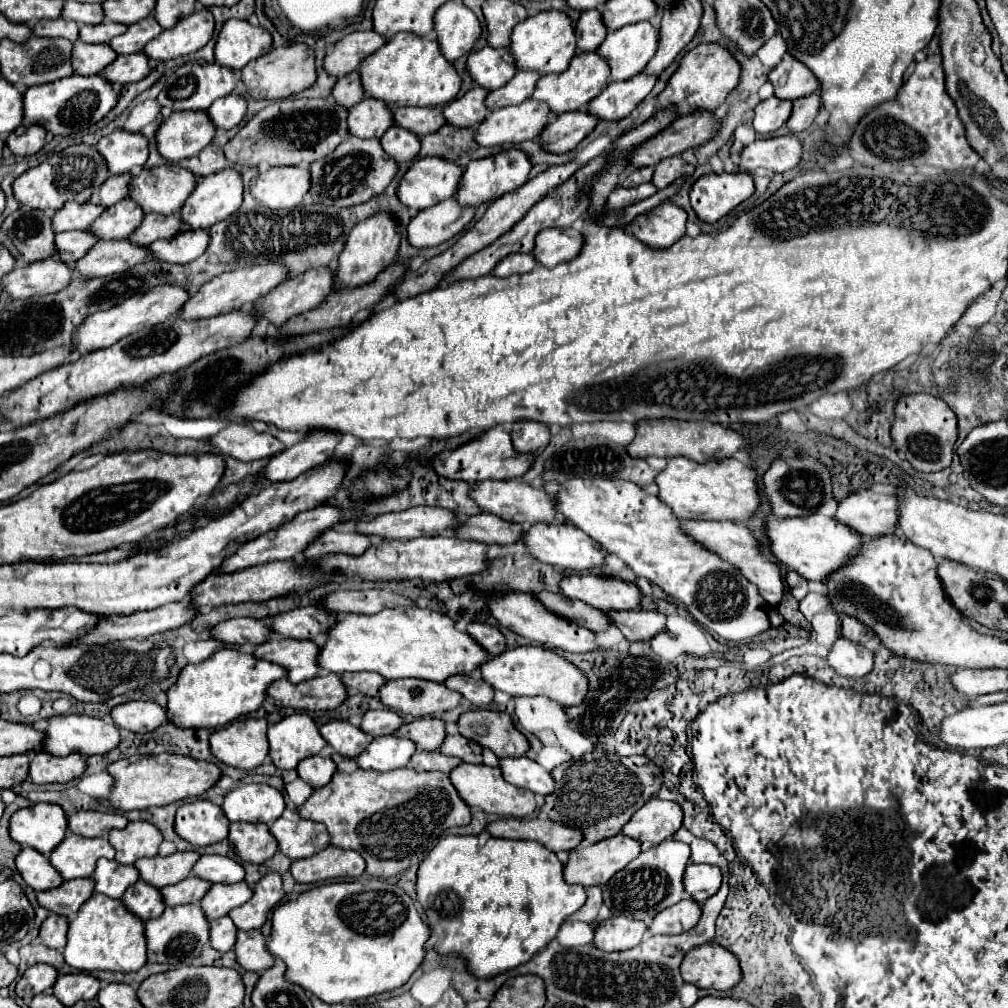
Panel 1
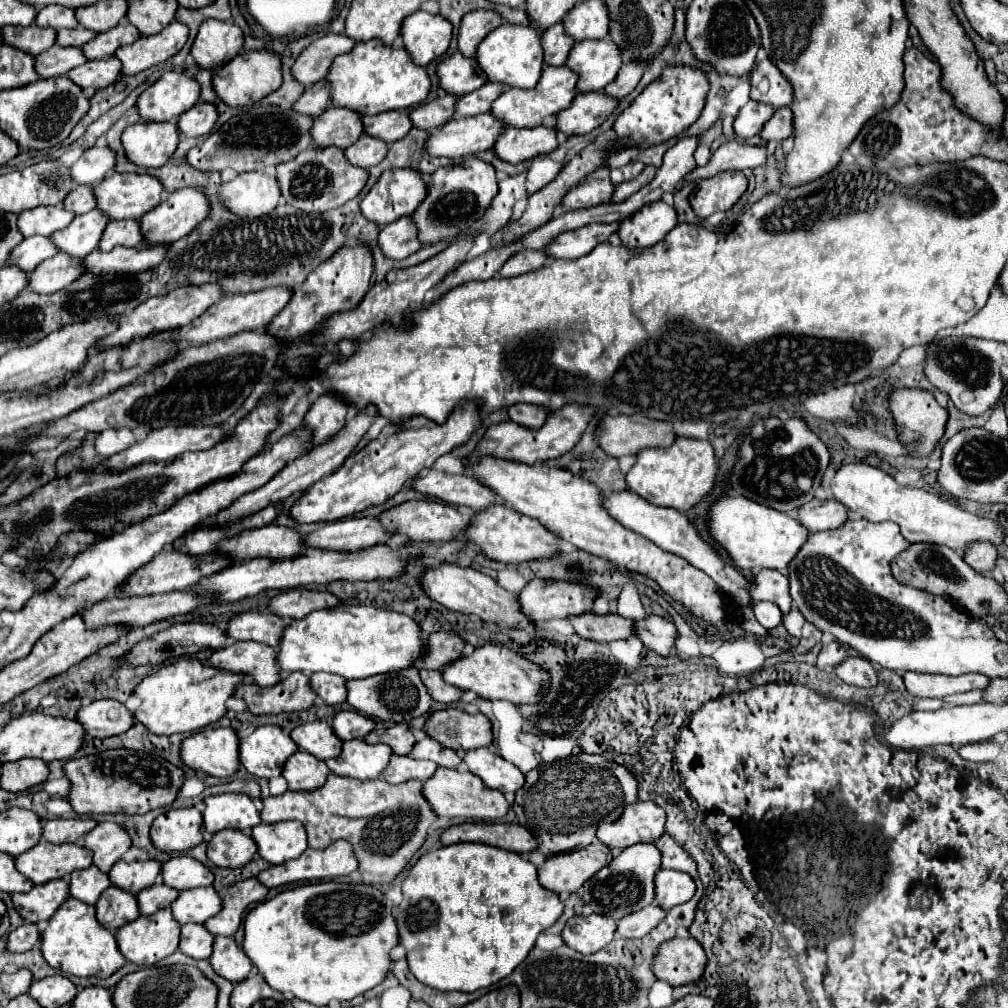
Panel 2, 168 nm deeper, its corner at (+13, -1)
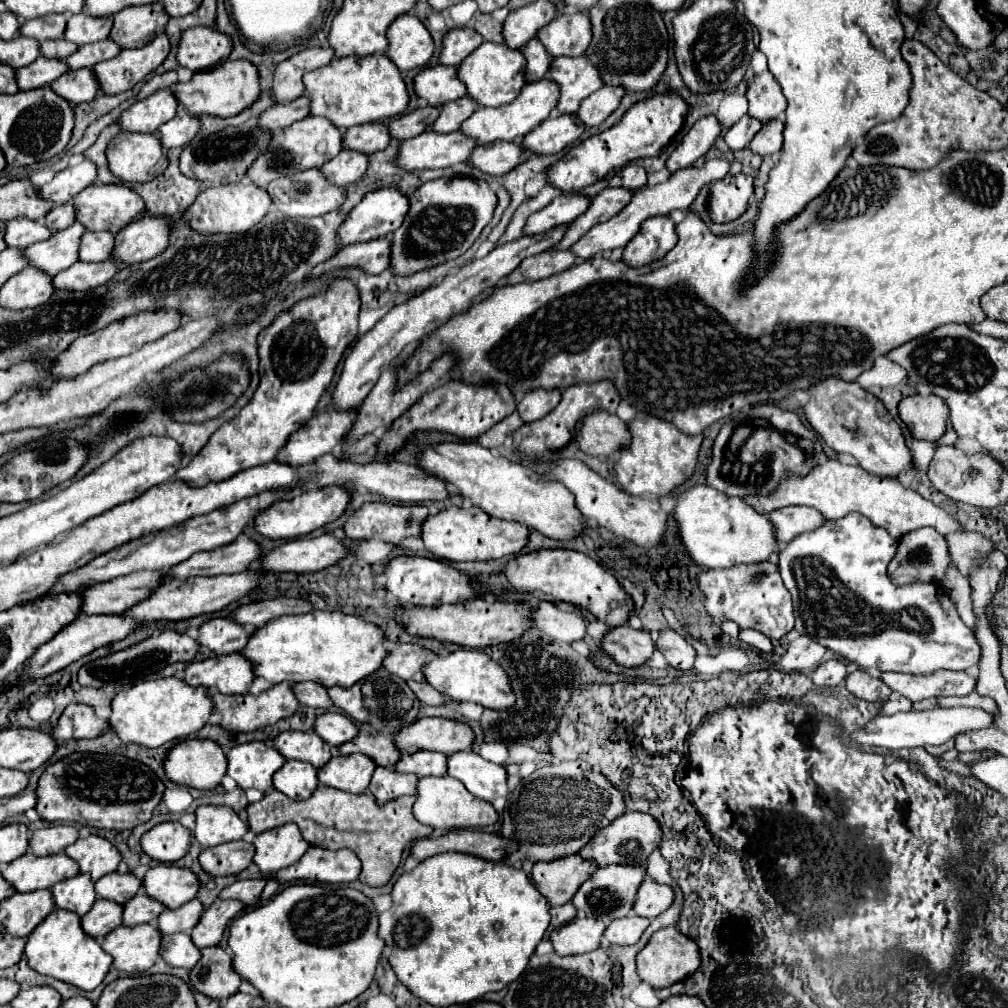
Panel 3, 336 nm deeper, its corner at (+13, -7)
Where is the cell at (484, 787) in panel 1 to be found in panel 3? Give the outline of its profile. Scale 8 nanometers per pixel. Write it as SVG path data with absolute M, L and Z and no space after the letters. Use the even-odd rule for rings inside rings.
M440 776L440 778L420 778L418 780L418 792L416 792L416 802L414 802L414 816L422 824L428 824L432 828L440 830L454 830L454 828L482 828L490 826L498 820L498 812L490 802L478 800L470 792L466 792L464 784L456 778L450 776Z

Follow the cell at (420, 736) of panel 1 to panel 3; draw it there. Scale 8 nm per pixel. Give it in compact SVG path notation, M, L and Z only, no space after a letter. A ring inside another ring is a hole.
M370 734L354 736L350 742L338 746L338 752L344 756L360 752L370 756L376 762L376 766L388 766L388 768L392 768L400 760L400 750L394 746L392 738L370 736Z

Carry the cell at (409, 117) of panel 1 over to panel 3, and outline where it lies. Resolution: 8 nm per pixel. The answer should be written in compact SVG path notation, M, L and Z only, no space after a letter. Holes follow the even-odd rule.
M368 122L368 124L352 126L342 136L342 148L362 152L362 154L384 150L388 142L390 142L388 128L382 122Z

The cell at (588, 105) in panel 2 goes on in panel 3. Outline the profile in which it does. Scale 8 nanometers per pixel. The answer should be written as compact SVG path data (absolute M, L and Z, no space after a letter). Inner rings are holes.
M550 116L542 124L538 124L528 136L522 140L522 148L532 154L556 154L568 144L576 142L582 134L580 120L572 116Z

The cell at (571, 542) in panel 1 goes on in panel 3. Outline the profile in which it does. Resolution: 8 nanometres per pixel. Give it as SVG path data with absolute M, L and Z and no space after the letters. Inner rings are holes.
M452 506L434 516L428 516L422 524L422 540L426 550L432 552L436 558L450 560L450 562L492 560L492 558L518 554L526 546L528 534L530 530L524 528L524 524L488 516L482 508L476 508L476 506L470 506L470 508Z

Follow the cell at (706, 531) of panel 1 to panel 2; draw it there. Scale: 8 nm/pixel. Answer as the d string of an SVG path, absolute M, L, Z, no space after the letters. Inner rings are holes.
M628 492L606 494L604 496L604 508L608 510L608 514L612 514L612 518L616 518L628 530L634 530L636 534L652 540L662 550L672 552L676 556L682 556L692 566L706 572L738 606L750 606L750 580L746 576L742 576L736 566L728 564L708 542L702 540L694 522L686 514L680 514L678 510L672 510L672 508L652 506L650 502L646 502L638 494L628 494Z

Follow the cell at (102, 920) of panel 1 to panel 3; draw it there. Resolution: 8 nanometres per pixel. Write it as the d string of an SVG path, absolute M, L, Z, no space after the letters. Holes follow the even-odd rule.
M58 908L52 910L44 918L44 922L40 922L34 928L34 932L26 938L24 956L28 960L28 966L34 972L72 984L82 990L94 990L104 980L104 976L112 966L112 956L108 956L100 948L100 944L82 930L80 916L68 910L58 910Z

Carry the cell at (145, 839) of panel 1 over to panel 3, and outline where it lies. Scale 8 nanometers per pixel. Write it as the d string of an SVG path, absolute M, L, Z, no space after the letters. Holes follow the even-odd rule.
M98 834L78 838L74 844L64 848L64 854L78 862L80 872L88 872L92 876L92 882L110 872L116 872L118 862L122 860L114 844L106 838L100 838Z

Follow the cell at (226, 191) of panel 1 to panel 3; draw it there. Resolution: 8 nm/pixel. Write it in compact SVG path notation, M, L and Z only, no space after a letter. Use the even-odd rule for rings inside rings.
M140 216L116 234L112 260L124 260L126 266L150 260L168 246L168 222L164 218Z

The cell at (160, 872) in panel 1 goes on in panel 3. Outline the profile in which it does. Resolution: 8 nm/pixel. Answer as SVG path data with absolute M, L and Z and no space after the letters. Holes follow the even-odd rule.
M112 872L108 876L102 876L94 884L98 898L106 898L106 900L112 900L118 904L124 904L126 900L130 900L138 892L140 886L142 886L142 880L130 872L126 872L126 874Z

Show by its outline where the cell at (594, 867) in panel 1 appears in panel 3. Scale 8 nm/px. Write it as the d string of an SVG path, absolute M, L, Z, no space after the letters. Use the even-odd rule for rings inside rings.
M578 854L556 858L552 862L536 862L530 880L550 906L562 906L572 900L576 890L598 866L592 860L582 860Z

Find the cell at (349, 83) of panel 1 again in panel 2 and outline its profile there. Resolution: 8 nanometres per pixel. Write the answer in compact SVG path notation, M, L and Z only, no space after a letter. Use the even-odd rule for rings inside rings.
M320 80L316 82L310 90L306 88L304 94L300 96L300 100L292 106L296 112L308 114L312 118L318 118L320 112L324 112L326 108L330 108L332 100L330 100L330 90L328 90L328 80Z

